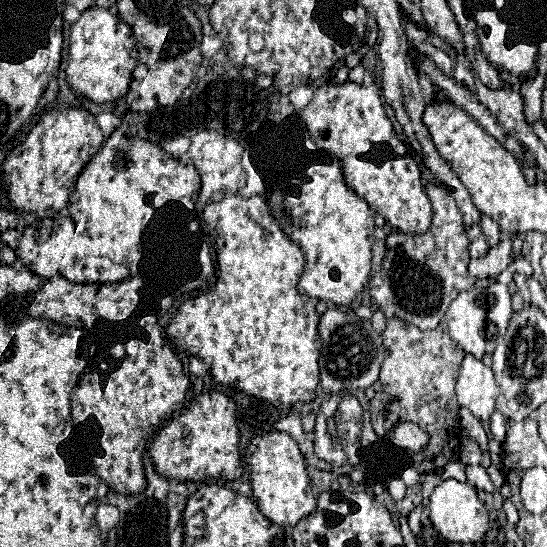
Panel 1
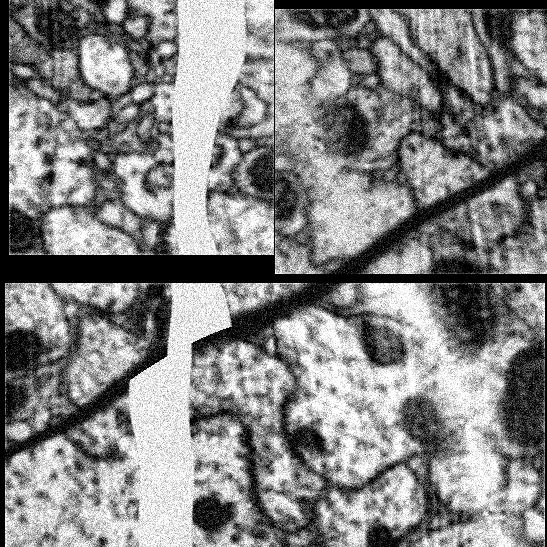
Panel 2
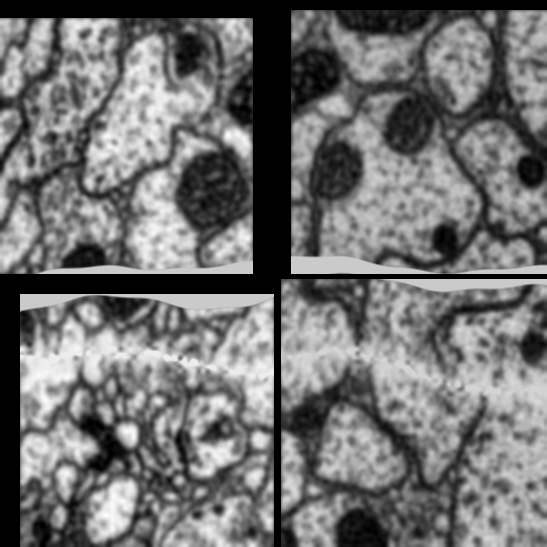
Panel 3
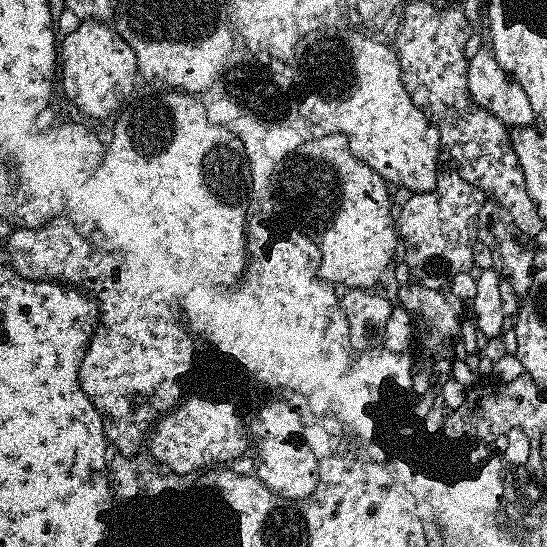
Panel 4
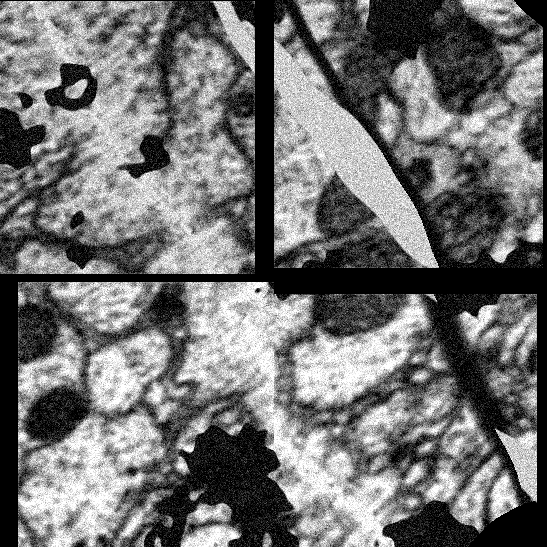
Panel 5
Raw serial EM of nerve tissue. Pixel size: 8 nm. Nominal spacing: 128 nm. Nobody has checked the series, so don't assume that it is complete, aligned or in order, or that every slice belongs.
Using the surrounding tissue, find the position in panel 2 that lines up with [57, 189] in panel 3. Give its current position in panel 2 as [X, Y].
[416, 110]

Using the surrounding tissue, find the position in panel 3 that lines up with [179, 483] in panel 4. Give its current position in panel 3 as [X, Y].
[381, 508]

